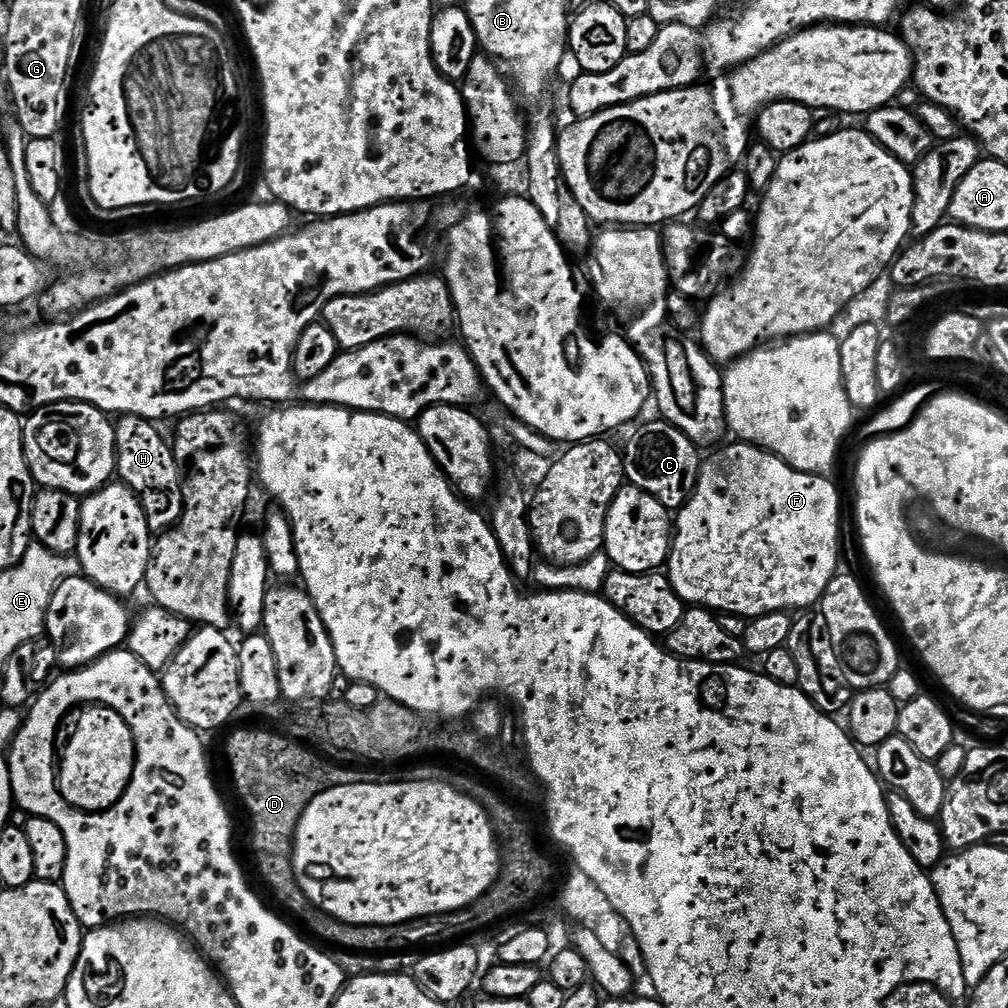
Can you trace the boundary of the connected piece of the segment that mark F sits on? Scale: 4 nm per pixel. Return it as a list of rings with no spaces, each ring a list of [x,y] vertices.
[[[743,442],[725,443],[712,457],[705,459],[700,466],[695,492],[684,507],[675,513],[672,551],[668,554],[666,575],[674,590],[684,599],[685,605],[699,606],[717,614],[729,612],[732,616],[751,618],[763,612],[788,612],[792,608],[808,610],[819,605],[824,599],[826,586],[838,575],[840,564],[840,492],[828,481],[827,475],[811,476],[809,472],[799,472],[791,468],[785,460],[779,460],[772,452],[757,448],[755,444]]]

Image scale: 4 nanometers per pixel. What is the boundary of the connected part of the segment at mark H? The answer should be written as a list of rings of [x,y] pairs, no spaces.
[[[122,416],[115,421],[116,476],[136,495],[153,533],[167,532],[180,521],[184,511],[182,473],[176,465],[176,455],[169,441],[159,432],[157,425],[146,418]]]

